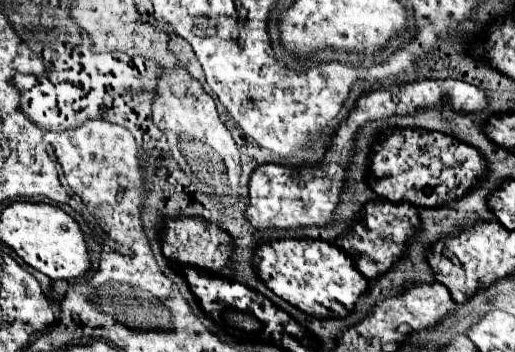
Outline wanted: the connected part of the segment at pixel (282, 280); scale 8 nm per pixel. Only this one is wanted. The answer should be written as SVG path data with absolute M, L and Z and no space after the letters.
M278 239L278 241L270 241L264 243L260 247L256 247L256 259L252 259L252 265L256 269L256 275L264 281L264 285L274 291L280 299L286 299L290 305L298 307L300 311L308 313L308 315L316 315L316 317L346 317L348 311L354 309L358 297L364 293L366 287L366 279L364 275L360 275L360 271L354 269L354 263L350 259L344 257L344 253L340 249L336 249L336 245L320 241L320 239Z

